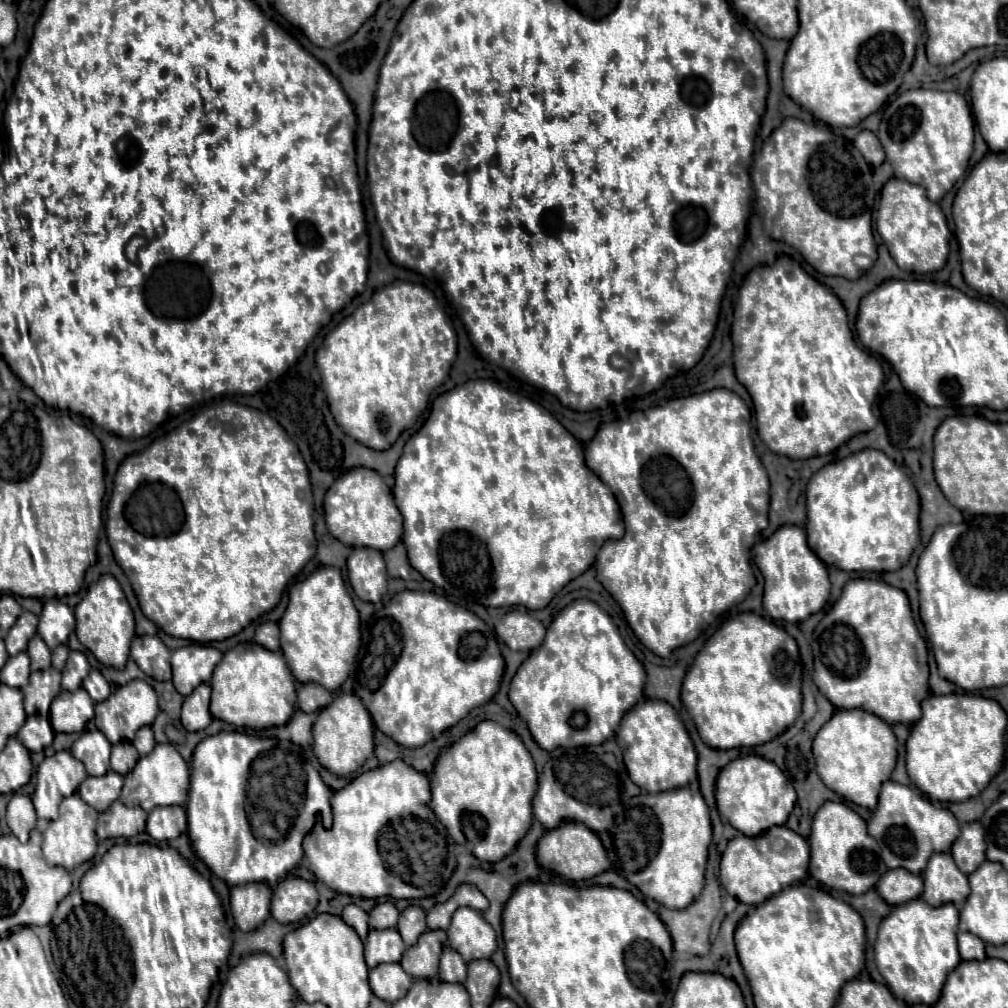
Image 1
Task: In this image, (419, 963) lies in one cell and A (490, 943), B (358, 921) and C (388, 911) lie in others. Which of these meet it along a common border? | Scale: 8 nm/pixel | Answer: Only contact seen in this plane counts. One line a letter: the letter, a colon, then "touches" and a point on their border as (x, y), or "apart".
A: touches (447, 937)
B: apart
C: apart

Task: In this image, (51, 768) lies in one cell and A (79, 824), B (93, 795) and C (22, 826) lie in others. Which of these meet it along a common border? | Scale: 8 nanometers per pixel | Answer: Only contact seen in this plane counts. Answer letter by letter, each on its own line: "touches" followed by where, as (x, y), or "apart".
A: touches (59, 807)
B: touches (81, 783)
C: touches (34, 808)

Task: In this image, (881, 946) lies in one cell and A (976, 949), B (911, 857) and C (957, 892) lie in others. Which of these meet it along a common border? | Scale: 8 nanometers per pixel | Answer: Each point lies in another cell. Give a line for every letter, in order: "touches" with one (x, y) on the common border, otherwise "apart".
A: touches (957, 945)
B: apart
C: touches (941, 905)

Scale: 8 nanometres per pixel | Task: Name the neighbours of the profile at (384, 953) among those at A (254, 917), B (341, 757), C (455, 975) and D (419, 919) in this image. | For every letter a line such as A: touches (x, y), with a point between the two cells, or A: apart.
A: apart
B: apart
C: apart
D: touches (401, 937)

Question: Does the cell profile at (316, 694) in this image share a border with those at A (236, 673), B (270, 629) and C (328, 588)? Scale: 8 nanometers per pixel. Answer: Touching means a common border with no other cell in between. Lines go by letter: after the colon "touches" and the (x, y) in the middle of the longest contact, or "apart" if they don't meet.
A: touches (296, 696)
B: apart
C: touches (319, 684)

